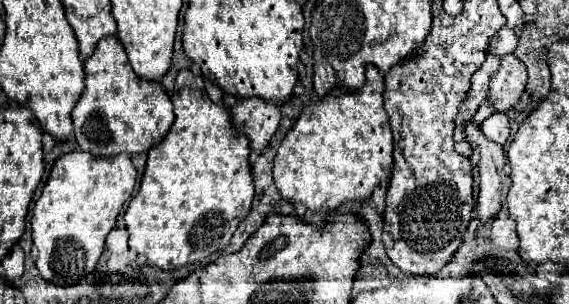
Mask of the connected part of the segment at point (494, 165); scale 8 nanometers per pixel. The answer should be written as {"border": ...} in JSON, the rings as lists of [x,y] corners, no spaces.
{"border":[[[467,125],[465,139],[471,141],[475,155],[479,157],[477,169],[479,169],[479,179],[481,179],[481,191],[477,199],[477,211],[479,211],[481,225],[487,225],[503,209],[505,189],[509,185],[509,175],[505,173],[507,157],[501,145],[489,141],[481,133],[479,125]]]}

